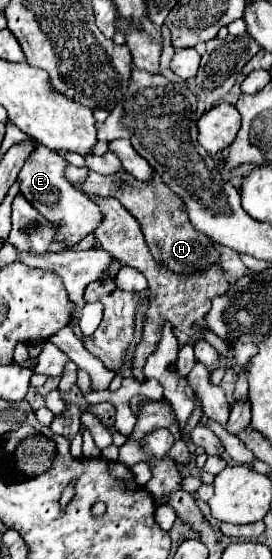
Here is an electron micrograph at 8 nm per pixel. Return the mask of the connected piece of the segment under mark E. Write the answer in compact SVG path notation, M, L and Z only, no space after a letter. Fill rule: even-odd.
M40 144L30 154L30 158L26 160L26 164L22 166L22 170L18 174L18 182L20 182L20 194L42 216L46 216L50 222L54 222L58 226L58 232L56 232L54 240L56 242L64 242L66 246L74 246L84 236L88 236L90 232L94 232L94 228L102 220L102 214L100 214L98 206L84 192L76 190L74 184L64 176L66 168L68 168L66 158L62 158L60 154L48 150L46 146Z

